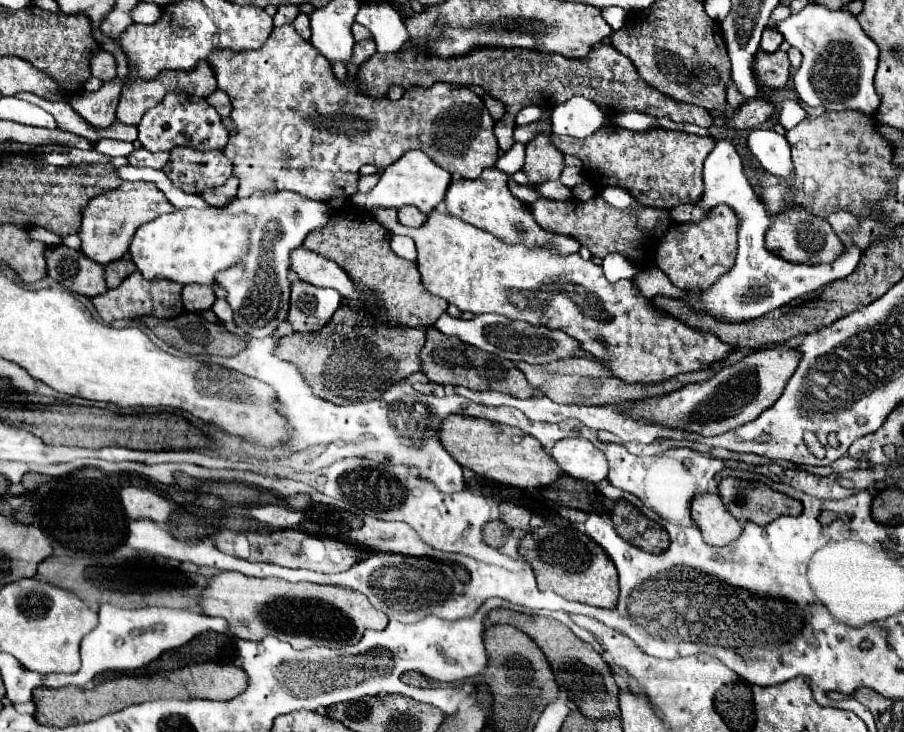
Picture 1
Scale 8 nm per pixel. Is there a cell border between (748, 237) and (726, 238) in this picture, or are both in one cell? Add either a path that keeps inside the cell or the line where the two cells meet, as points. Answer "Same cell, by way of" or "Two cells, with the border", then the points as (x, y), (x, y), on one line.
Two cells, with the border (721, 278), (735, 265), (738, 250), (739, 217), (728, 204), (719, 204), (708, 209)

